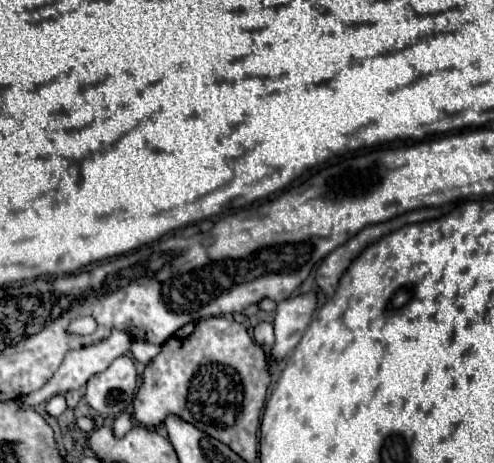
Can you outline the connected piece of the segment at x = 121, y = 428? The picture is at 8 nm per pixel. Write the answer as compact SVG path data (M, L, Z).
M121 413L121 415L115 419L115 423L113 423L115 437L123 437L131 427L133 427L133 423L131 423L131 415L129 415L129 413Z

